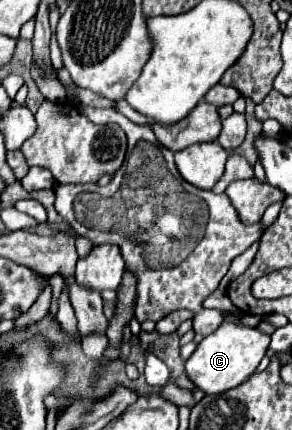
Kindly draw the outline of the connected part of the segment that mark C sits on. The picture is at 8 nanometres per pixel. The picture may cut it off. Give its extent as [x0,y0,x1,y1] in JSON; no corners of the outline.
[184,321,270,395]

